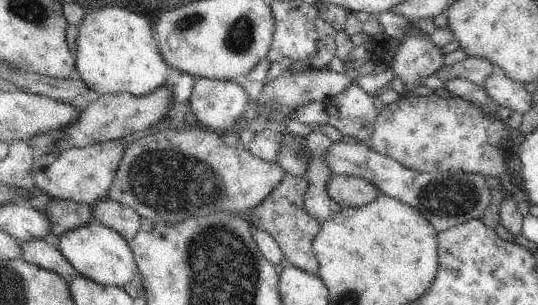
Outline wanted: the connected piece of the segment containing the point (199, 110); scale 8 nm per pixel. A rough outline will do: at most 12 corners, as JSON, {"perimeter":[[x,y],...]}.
{"perimeter":[[196,79],[197,122],[217,133],[237,128],[248,94],[236,80]]}

